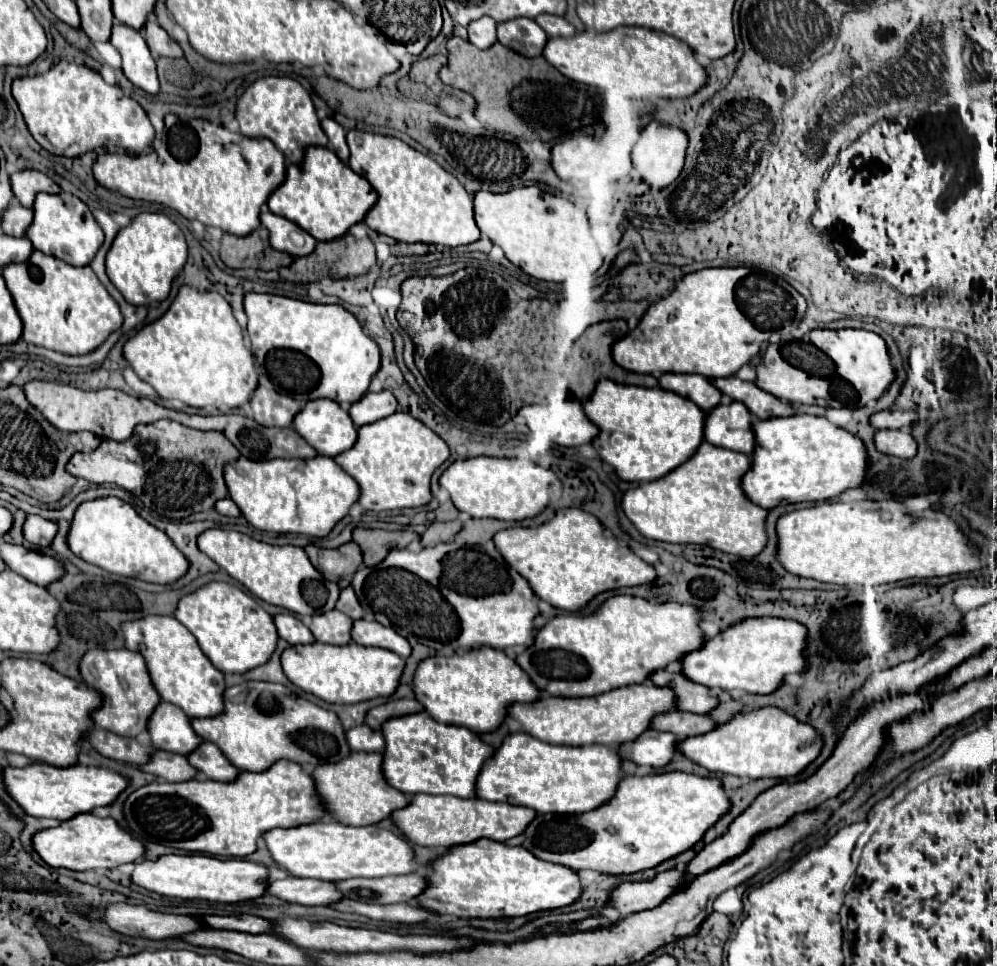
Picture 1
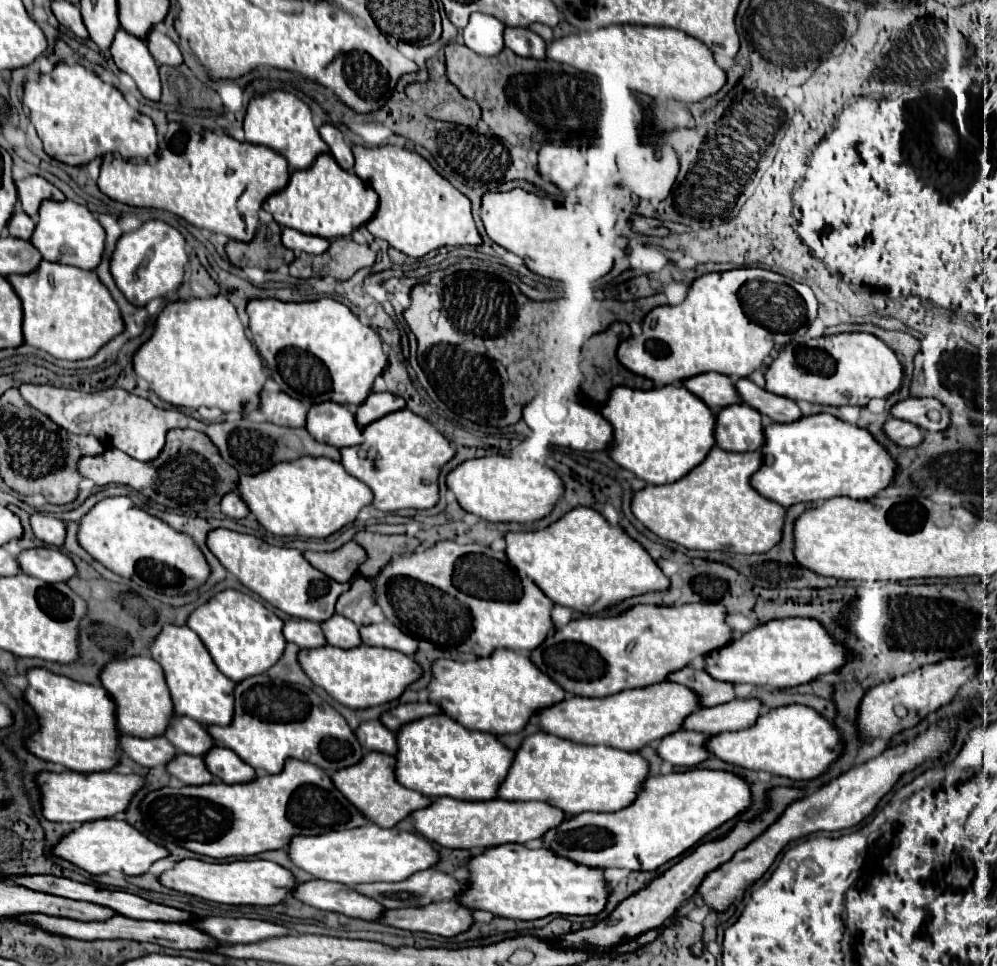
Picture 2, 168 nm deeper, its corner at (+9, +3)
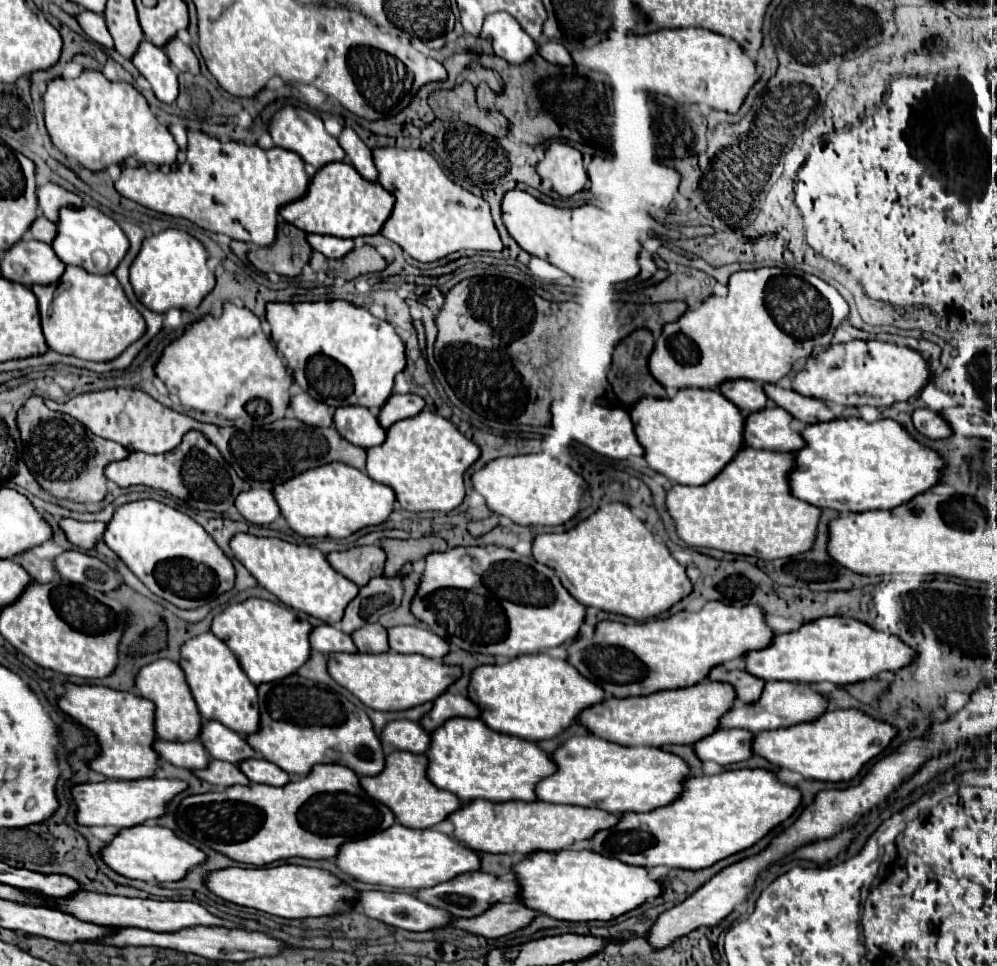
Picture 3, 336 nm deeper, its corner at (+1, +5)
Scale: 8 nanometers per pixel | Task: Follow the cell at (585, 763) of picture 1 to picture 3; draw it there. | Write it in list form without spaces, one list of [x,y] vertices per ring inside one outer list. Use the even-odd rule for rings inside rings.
[[[574,736],[566,740],[562,746],[558,746],[550,754],[550,758],[556,764],[556,772],[542,778],[536,784],[538,800],[554,802],[554,804],[576,804],[576,806],[600,808],[610,814],[650,812],[658,806],[666,806],[678,798],[678,794],[682,792],[682,780],[688,776],[686,762],[676,754],[664,752],[660,748],[648,748],[648,746],[640,746],[640,748],[618,746],[596,736]]]

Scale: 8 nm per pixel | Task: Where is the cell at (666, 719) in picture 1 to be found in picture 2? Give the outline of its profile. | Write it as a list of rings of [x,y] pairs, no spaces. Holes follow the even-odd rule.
[[[758,698],[732,700],[730,704],[702,708],[684,720],[684,730],[698,730],[710,736],[730,730],[744,730],[758,720],[762,708],[764,704]]]

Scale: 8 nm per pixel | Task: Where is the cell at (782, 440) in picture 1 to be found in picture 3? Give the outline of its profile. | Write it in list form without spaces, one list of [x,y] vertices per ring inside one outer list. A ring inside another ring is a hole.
[[[836,418],[806,426],[802,438],[804,448],[794,452],[790,492],[808,504],[834,508],[842,514],[900,506],[936,486],[944,468],[944,460],[934,450],[920,446],[890,418],[872,424],[860,418]]]

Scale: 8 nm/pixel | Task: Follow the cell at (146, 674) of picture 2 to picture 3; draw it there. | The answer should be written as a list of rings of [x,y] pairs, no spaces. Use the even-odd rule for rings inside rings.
[[[158,660],[158,662],[144,666],[142,670],[138,670],[138,678],[134,678],[134,688],[142,698],[148,698],[154,702],[154,706],[156,706],[156,710],[154,710],[154,732],[160,740],[186,742],[186,740],[196,738],[196,734],[200,730],[202,716],[200,716],[196,702],[190,694],[184,672],[176,662]]]

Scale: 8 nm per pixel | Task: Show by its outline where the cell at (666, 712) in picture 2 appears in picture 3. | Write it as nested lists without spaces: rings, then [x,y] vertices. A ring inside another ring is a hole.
[[[698,682],[688,688],[678,690],[662,690],[648,696],[634,696],[634,698],[606,698],[594,706],[588,706],[576,716],[576,724],[584,726],[590,734],[600,736],[608,742],[620,744],[620,746],[664,746],[664,744],[694,744],[700,738],[712,734],[718,728],[720,716],[730,710],[734,702],[734,688],[730,684],[722,682]]]

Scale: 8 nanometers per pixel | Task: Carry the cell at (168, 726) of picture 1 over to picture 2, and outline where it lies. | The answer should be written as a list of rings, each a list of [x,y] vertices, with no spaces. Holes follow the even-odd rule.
[[[172,716],[164,736],[174,744],[174,748],[178,748],[180,754],[204,756],[216,746],[206,726],[186,716]]]

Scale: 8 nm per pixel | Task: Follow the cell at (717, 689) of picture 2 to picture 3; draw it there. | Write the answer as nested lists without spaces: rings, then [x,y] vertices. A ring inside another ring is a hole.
[[[714,666],[708,674],[708,680],[716,680],[716,682],[726,682],[732,684],[736,690],[736,698],[742,702],[754,702],[760,698],[762,688],[764,688],[764,680],[754,678],[752,674],[740,670],[740,668],[732,668],[728,670],[726,666]]]

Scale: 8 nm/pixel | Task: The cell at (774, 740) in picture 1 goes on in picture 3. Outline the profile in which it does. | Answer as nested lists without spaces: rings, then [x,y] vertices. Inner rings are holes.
[[[856,708],[828,710],[812,722],[800,722],[788,728],[760,732],[758,736],[754,736],[752,750],[770,764],[798,772],[804,778],[826,780],[826,782],[842,782],[842,780],[848,782],[860,772],[860,768],[868,760],[878,756],[894,736],[896,728],[892,728],[886,722],[874,720]]]

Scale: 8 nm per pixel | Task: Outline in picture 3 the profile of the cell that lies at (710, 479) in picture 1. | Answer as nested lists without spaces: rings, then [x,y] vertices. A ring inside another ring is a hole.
[[[742,448],[712,482],[702,486],[680,486],[674,484],[666,492],[666,510],[674,520],[676,534],[690,546],[716,548],[722,552],[756,556],[762,560],[788,558],[812,548],[820,508],[806,504],[790,494],[788,474],[794,466],[794,456],[786,452]]]

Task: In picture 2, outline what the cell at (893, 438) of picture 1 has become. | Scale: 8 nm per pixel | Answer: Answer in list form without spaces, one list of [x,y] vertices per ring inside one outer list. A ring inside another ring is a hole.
[[[890,418],[884,428],[886,428],[886,434],[898,446],[904,446],[904,448],[918,446],[924,440],[924,430],[920,426],[916,426],[912,422],[906,422],[906,420],[900,420],[900,418]]]

